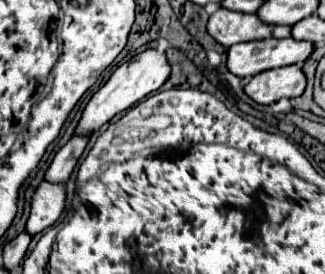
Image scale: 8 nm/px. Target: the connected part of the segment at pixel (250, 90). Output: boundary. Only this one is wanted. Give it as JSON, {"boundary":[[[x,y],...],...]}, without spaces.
{"boundary":[[[288,65],[288,67],[268,69],[254,75],[246,83],[244,93],[260,105],[270,105],[270,103],[280,101],[282,97],[294,99],[302,95],[304,87],[306,87],[306,77],[302,73],[302,67]]]}

